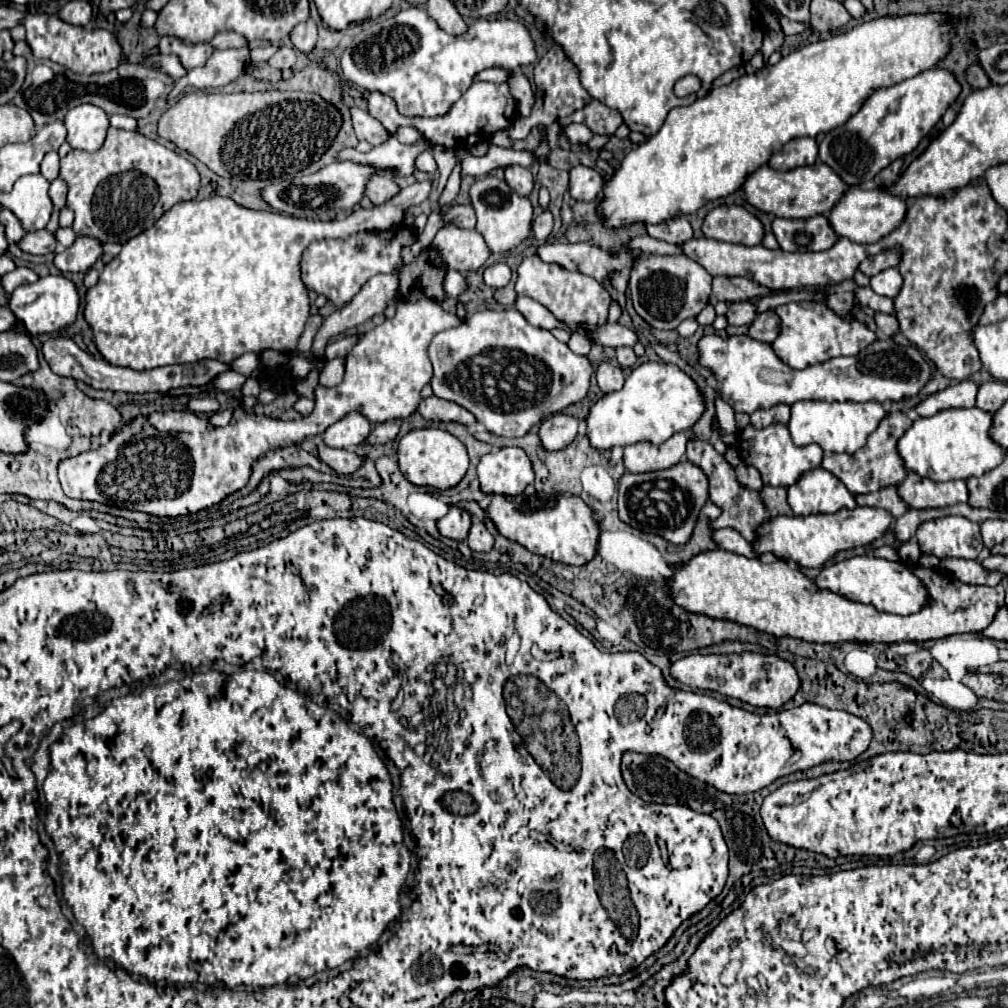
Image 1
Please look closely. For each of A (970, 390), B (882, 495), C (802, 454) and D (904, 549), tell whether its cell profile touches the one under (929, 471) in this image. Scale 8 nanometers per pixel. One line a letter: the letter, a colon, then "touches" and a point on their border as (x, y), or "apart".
A: touches (945, 410)
B: apart
C: apart
D: apart

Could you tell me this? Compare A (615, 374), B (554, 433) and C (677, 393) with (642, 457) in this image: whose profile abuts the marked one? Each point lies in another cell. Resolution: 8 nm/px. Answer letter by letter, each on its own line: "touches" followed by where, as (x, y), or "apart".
A: apart
B: apart
C: touches (659, 442)

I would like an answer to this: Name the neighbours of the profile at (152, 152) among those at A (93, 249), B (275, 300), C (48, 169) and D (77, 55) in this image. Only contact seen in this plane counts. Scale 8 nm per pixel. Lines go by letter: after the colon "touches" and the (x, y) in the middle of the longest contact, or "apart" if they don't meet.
A: touches (95, 237)
B: touches (158, 219)
C: touches (60, 168)
D: apart

